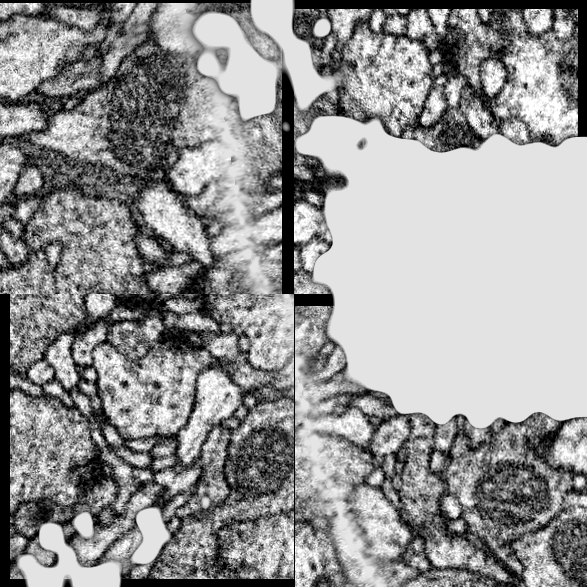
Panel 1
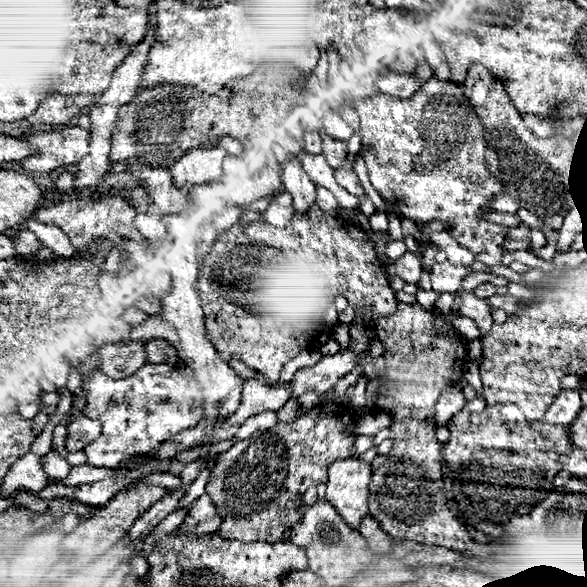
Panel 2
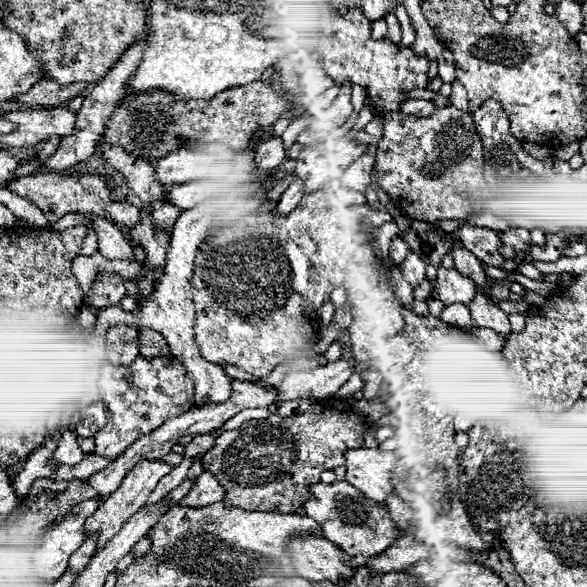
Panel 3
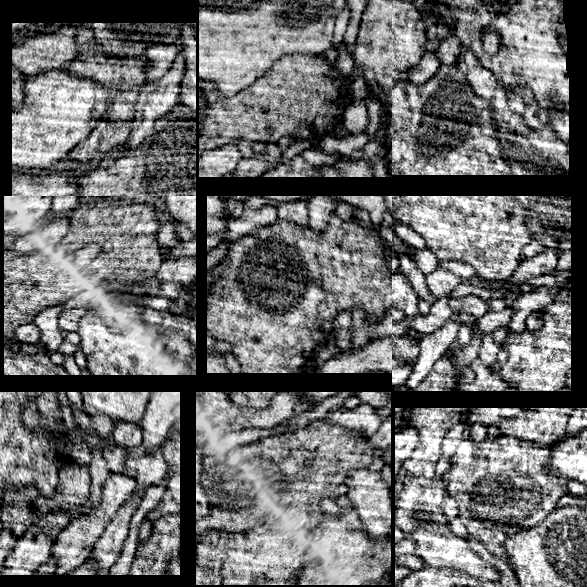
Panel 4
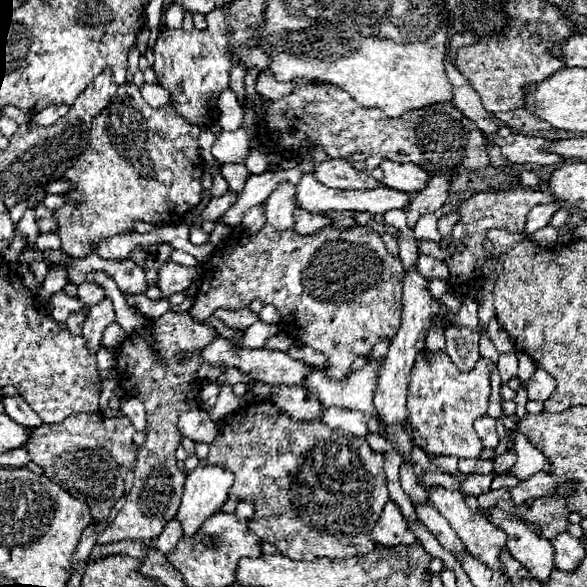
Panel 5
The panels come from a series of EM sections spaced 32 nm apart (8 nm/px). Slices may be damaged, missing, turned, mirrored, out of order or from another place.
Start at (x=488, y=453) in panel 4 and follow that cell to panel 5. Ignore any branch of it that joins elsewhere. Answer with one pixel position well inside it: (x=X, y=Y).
(x=87, y=457)

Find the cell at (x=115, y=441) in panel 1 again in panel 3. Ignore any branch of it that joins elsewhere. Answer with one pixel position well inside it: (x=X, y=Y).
(x=94, y=418)

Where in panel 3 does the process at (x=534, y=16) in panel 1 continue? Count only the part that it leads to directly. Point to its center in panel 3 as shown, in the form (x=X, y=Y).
(x=569, y=13)

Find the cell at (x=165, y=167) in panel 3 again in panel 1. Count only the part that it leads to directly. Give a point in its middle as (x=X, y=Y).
(x=193, y=168)

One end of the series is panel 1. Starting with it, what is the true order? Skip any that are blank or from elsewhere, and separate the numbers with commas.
1, 4, 5, 2, 3

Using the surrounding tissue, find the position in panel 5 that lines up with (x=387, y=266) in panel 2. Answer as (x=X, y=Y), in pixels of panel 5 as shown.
(x=197, y=275)

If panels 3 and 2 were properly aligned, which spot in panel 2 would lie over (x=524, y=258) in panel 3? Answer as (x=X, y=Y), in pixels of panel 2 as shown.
(x=519, y=254)

